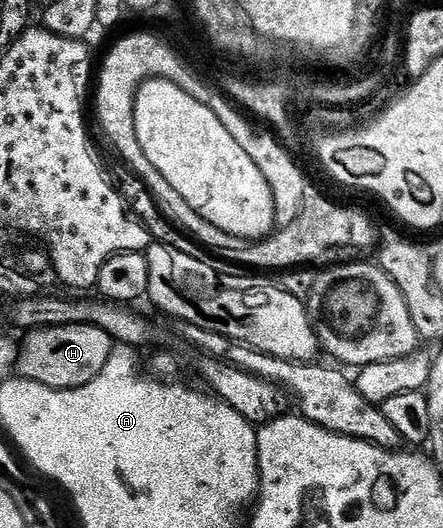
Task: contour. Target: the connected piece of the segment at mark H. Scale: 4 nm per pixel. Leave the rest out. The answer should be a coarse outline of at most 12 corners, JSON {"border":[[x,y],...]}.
{"border":[[90,324],[28,331],[16,375],[78,388],[115,352]]}

